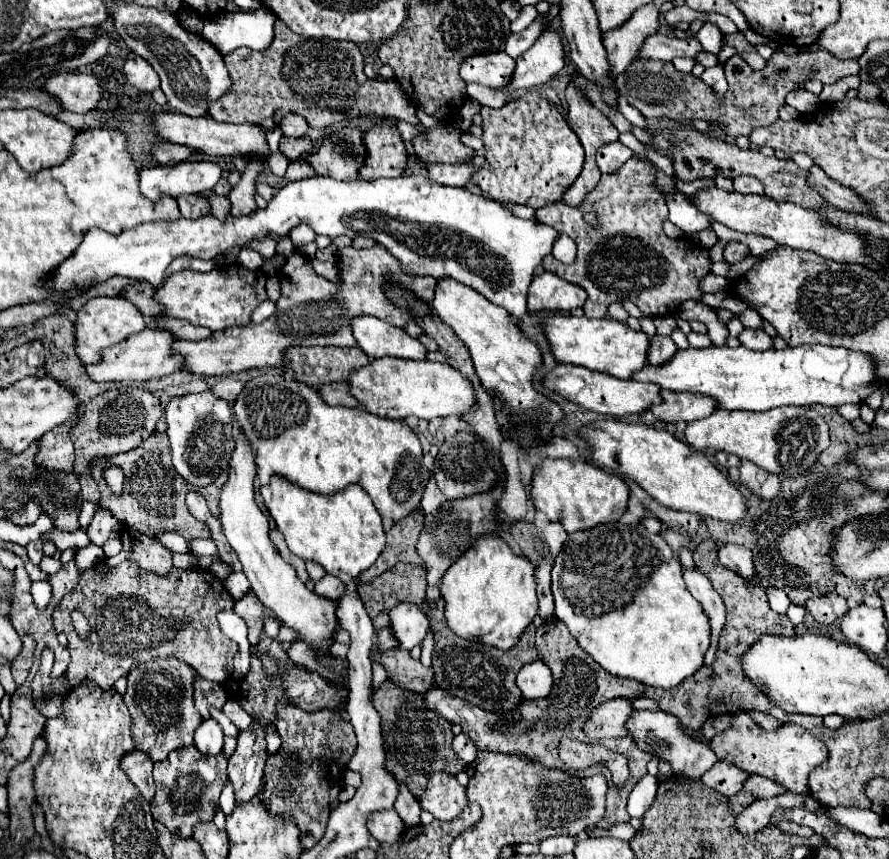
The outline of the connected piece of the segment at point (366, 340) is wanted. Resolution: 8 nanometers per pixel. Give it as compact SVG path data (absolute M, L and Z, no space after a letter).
M356 317L352 321L352 331L358 341L358 347L370 359L382 357L400 357L424 361L428 359L428 349L414 337L410 337L404 329L384 323L376 317Z

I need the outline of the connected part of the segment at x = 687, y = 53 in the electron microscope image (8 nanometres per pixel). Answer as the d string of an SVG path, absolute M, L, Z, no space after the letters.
M650 35L642 43L640 51L636 57L646 57L646 59L660 59L660 61L672 61L674 57L696 57L702 47L700 43L692 39L676 39L668 35Z

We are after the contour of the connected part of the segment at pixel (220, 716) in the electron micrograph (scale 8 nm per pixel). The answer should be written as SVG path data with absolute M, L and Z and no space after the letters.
M210 707L210 715L218 721L218 725L220 725L222 731L224 731L224 735L238 735L238 729L234 727L234 723L232 723L222 711L218 711L216 707Z

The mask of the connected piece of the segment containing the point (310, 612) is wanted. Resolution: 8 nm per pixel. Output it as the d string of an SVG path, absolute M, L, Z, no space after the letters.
M238 435L236 449L230 457L230 475L222 487L220 495L220 511L222 511L222 529L236 551L244 573L252 585L252 593L266 605L288 629L298 633L298 641L306 643L318 657L330 657L330 647L336 641L338 631L338 601L330 597L316 595L306 589L306 585L298 579L294 569L278 555L278 549L268 537L268 519L260 511L254 499L254 477L256 477L256 463L254 453L248 441Z

